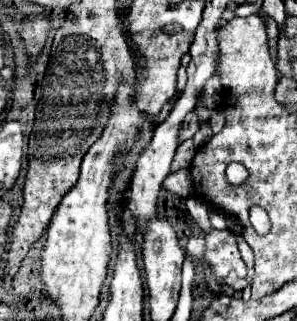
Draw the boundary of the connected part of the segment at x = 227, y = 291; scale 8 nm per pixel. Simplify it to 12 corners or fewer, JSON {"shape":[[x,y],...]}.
{"shape":[[209,229],[205,261],[221,295],[235,289],[223,279],[231,271],[247,275],[237,239],[227,229]]}

